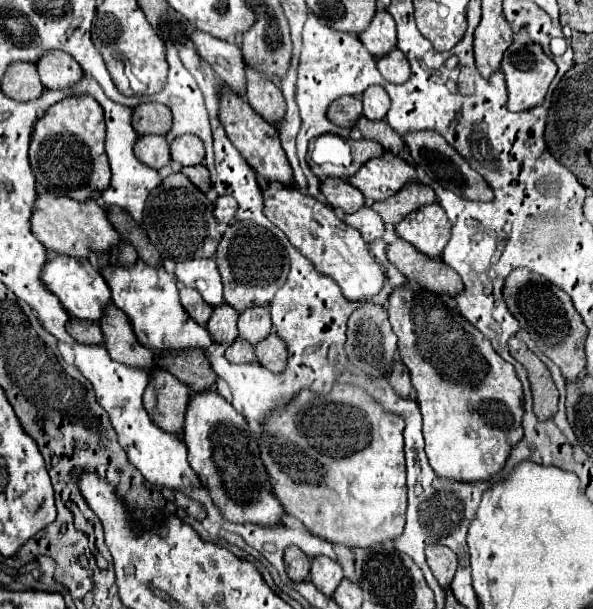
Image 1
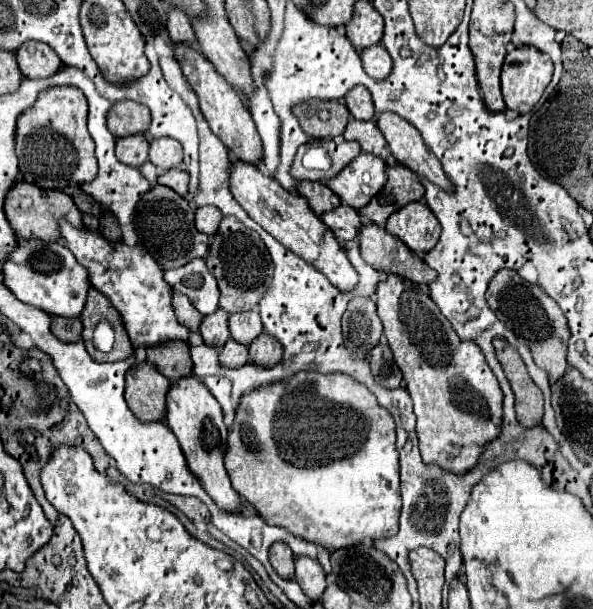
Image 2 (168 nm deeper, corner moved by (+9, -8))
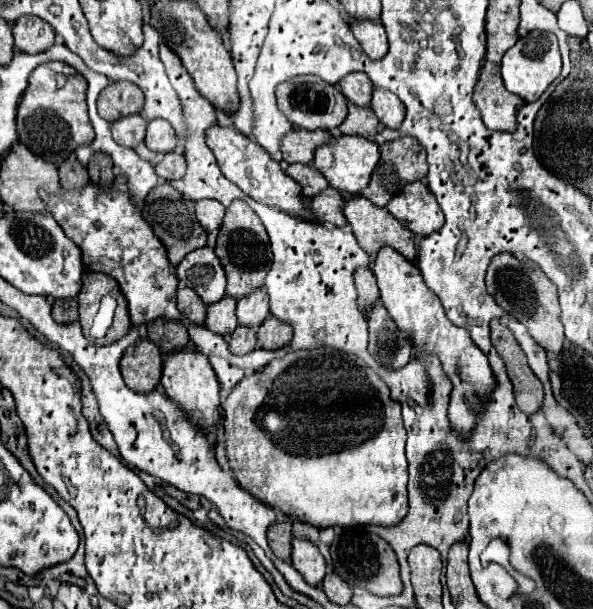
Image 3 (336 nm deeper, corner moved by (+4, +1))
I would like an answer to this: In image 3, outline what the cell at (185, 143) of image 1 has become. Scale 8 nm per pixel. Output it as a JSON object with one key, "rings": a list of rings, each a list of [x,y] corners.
{"rings":[[[152,120],[148,124],[148,132],[146,132],[146,146],[158,154],[166,154],[172,152],[178,144],[178,136],[174,132],[174,128],[164,122],[164,120]]]}

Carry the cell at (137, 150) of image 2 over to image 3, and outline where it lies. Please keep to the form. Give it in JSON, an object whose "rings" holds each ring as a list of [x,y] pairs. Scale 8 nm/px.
{"rings":[[[140,114],[116,120],[110,124],[110,128],[112,128],[112,138],[126,148],[134,148],[146,138],[146,120]]]}

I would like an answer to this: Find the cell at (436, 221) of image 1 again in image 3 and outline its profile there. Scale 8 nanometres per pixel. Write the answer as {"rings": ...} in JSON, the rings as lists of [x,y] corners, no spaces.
{"rings":[[[424,182],[404,186],[404,190],[386,208],[398,222],[422,238],[444,226],[444,214],[436,202],[436,196]]]}

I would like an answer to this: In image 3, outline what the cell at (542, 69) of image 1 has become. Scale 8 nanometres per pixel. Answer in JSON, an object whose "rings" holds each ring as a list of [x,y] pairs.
{"rings":[[[534,30],[526,38],[518,38],[518,42],[504,54],[502,58],[502,78],[508,92],[518,94],[524,102],[536,102],[540,94],[554,82],[554,78],[560,74],[562,62],[560,62],[560,50],[558,40],[550,32]]]}

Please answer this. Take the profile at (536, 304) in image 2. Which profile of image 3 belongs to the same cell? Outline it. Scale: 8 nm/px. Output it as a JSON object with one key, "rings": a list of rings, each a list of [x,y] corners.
{"rings":[[[496,254],[486,272],[486,286],[488,294],[494,296],[496,304],[510,312],[518,322],[522,322],[530,336],[542,346],[546,352],[560,354],[564,344],[564,324],[560,322],[560,302],[558,290],[554,282],[534,264],[534,262],[520,262],[512,254]]]}

